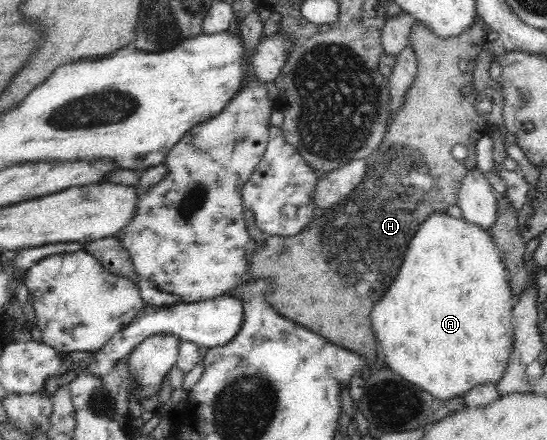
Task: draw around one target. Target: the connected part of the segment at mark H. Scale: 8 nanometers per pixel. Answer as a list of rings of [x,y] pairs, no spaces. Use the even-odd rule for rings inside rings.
[[[479,17],[464,34],[458,35],[457,38],[441,39],[429,32],[421,22],[416,22],[410,29],[410,45],[415,52],[418,67],[416,80],[409,88],[400,110],[389,121],[388,130],[375,153],[366,157],[369,171],[361,187],[357,187],[357,191],[353,191],[353,195],[349,195],[345,203],[341,202],[337,207],[333,207],[333,211],[329,209],[323,213],[323,217],[314,217],[313,223],[299,235],[267,236],[263,245],[257,247],[255,253],[249,256],[249,273],[246,280],[267,277],[273,281],[275,287],[267,291],[265,301],[271,303],[279,315],[301,323],[303,327],[309,327],[309,331],[317,331],[317,335],[337,347],[359,354],[367,367],[378,359],[375,347],[377,340],[372,331],[372,321],[369,321],[371,309],[381,299],[381,295],[385,295],[391,281],[397,277],[407,245],[419,225],[425,223],[431,215],[445,215],[450,207],[458,206],[461,181],[465,173],[476,165],[477,155],[473,147],[479,139],[475,137],[475,131],[479,127],[479,115],[476,108],[478,95],[472,88],[472,81],[477,56],[486,41],[484,25]],[[457,144],[466,145],[469,149],[468,156],[461,161],[451,154],[451,149]],[[341,237],[355,239],[341,245]]]

